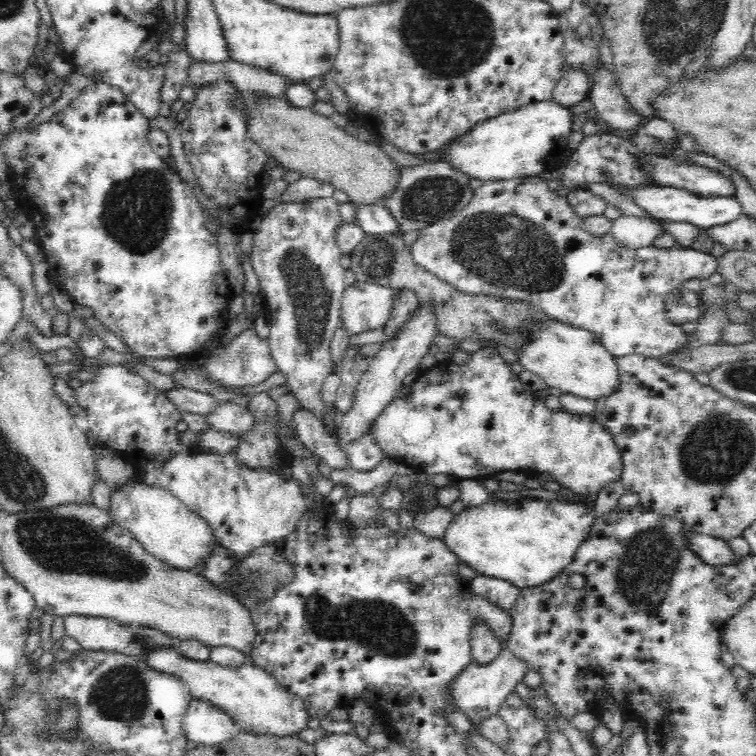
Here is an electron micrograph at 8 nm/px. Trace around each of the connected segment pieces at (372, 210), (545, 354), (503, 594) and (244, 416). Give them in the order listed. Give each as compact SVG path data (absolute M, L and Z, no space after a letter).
M384 205L357 206L355 220L365 234L372 237L403 234L397 220Z
M550 319L543 327L534 329L529 336L529 345L524 345L517 352L517 360L525 370L544 379L547 386L558 388L563 394L596 402L618 394L621 375L618 372L617 357L610 354L589 330Z
M478 574L468 584L476 594L480 594L488 602L492 602L504 610L511 609L521 590L511 582L482 574Z
M232 401L218 403L216 410L210 416L206 416L205 420L211 429L228 432L236 438L246 436L258 424L246 407Z

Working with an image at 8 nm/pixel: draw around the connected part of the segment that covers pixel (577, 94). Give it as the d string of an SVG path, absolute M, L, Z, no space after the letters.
M565 65L562 78L553 90L552 99L562 106L572 107L589 96L590 85L591 79L587 72Z

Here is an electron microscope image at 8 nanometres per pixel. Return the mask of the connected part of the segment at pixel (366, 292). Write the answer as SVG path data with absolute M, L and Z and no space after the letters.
M356 281L343 292L341 322L351 335L382 328L401 292L397 287Z

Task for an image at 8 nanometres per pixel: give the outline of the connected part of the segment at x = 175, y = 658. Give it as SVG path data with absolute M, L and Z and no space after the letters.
M158 649L144 659L154 670L170 674L187 685L192 698L211 702L228 713L233 718L236 729L255 735L292 737L296 736L296 732L308 728L309 714L304 701L252 662L233 670L210 660L200 662L184 658L178 654L177 649Z

